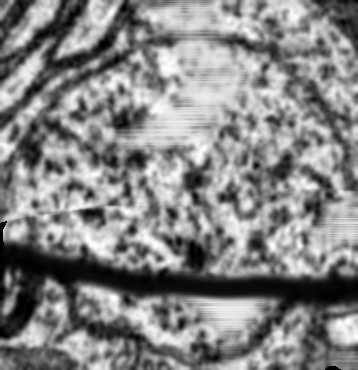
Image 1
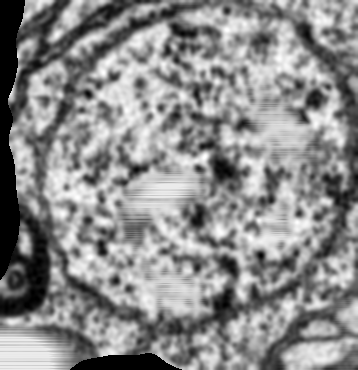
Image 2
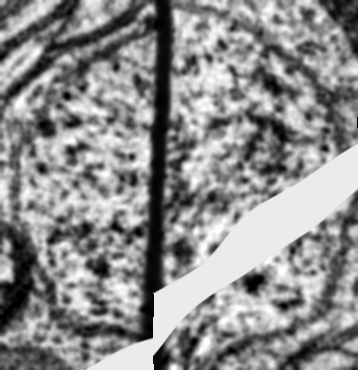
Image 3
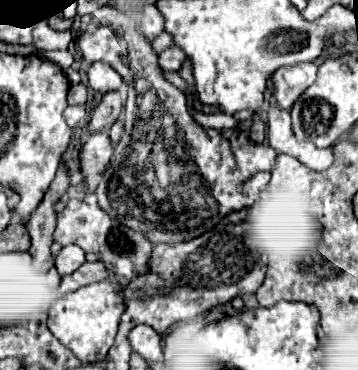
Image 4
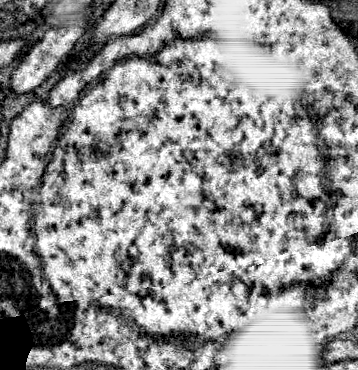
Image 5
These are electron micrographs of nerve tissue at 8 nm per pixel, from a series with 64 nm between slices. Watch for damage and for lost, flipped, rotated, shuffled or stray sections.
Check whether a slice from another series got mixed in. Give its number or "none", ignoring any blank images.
4

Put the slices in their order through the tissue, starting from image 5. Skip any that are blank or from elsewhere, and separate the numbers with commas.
5, 2, 3, 1

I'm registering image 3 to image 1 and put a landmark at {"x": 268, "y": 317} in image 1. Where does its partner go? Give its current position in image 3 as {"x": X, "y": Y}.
{"x": 232, "y": 352}

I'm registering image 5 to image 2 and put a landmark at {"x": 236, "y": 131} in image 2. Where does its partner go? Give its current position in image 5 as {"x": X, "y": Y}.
{"x": 219, "y": 161}

